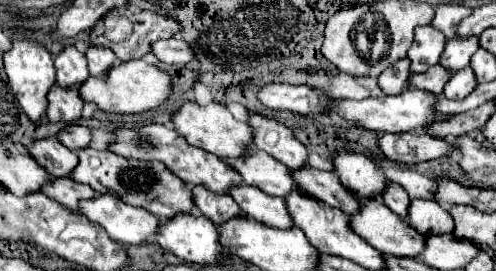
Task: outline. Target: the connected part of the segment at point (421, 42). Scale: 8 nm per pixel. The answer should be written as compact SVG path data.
M431 25L417 27L415 41L407 53L407 57L411 59L411 71L423 73L429 67L433 67L435 63L439 63L445 43L447 43L447 39L439 29L431 27Z

